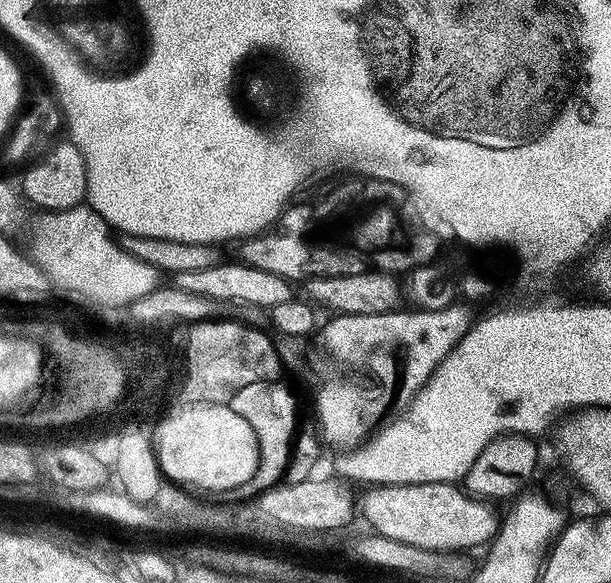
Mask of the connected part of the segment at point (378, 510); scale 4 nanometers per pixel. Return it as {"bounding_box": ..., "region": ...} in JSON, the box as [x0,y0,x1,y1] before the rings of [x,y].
{"bounding_box":[358,482,498,554],"region":[[[449,482],[381,484],[367,489],[358,508],[373,533],[422,550],[455,554],[463,548],[487,545],[496,535],[498,515],[491,503],[469,495],[463,487]]]}

